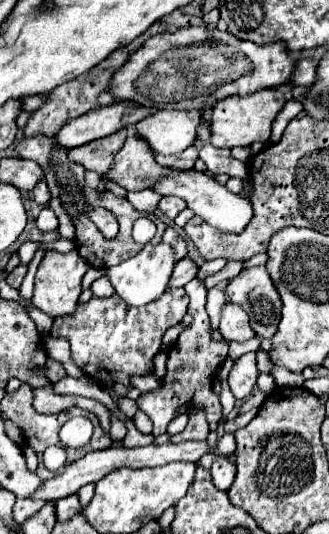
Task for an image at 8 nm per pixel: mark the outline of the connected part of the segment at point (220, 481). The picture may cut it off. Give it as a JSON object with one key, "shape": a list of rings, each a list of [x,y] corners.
{"shape":[[[217,459],[211,467],[213,485],[221,491],[227,491],[235,479],[235,465],[231,465],[227,459]]]}

